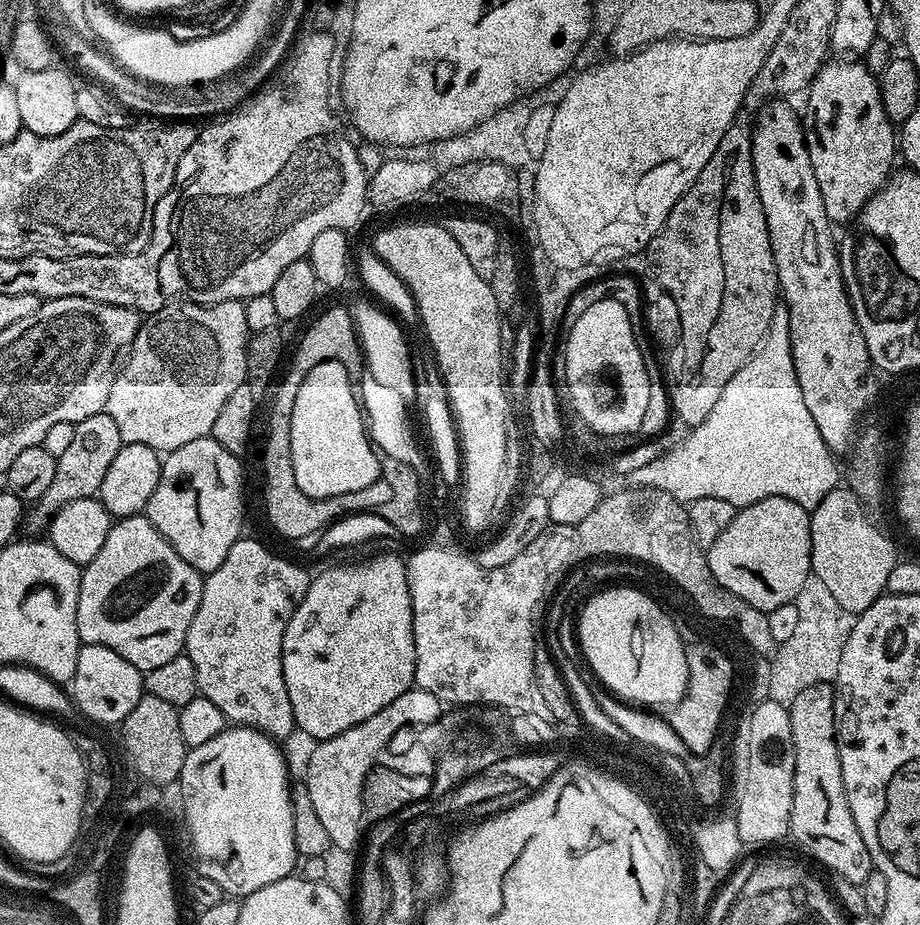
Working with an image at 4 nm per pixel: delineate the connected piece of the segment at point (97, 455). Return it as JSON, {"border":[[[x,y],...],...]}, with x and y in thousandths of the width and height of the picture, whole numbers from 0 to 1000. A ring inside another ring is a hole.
{"border":[[[116,444],[102,448],[83,459],[80,478],[76,478],[76,483],[61,495],[61,507],[59,508],[59,521],[50,529],[50,534],[38,542],[39,549],[29,555],[29,570],[35,570],[36,576],[43,577],[51,572],[52,565],[57,563],[64,549],[80,543],[85,538],[101,538],[108,533],[111,525],[111,517],[115,517],[115,508],[120,499],[124,499],[124,494],[128,492],[132,482],[128,461],[124,457],[124,452],[117,450]]]}

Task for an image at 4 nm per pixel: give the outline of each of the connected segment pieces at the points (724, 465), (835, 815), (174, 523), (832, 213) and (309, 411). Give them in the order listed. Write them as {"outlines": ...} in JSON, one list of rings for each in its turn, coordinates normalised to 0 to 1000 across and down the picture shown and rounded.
{"outlines":[[[[846,331],[841,335],[837,357],[832,361],[830,368],[823,376],[822,382],[809,392],[807,400],[802,400],[802,404],[798,404],[798,409],[793,409],[793,413],[789,413],[789,422],[785,422],[785,430],[780,430],[780,435],[776,435],[776,443],[772,443],[772,448],[767,448],[765,455],[747,469],[749,471],[736,484],[734,482],[727,483],[722,493],[702,504],[698,509],[699,522],[703,526],[724,530],[724,534],[728,534],[734,541],[740,543],[747,543],[754,538],[786,538],[788,543],[793,543],[803,551],[811,548],[812,545],[824,543],[828,538],[849,536],[850,538],[859,538],[874,549],[882,551],[893,544],[915,519],[914,507],[912,505],[909,507],[910,494],[898,482],[898,478],[893,478],[893,469],[889,469],[889,461],[885,461],[885,452],[880,452],[880,443],[876,443],[876,434],[872,431],[872,422],[867,417],[867,404],[863,400],[863,387],[859,378],[859,344],[855,333],[851,331]]],[[[882,738],[871,746],[857,761],[859,789],[863,794],[863,867],[859,880],[859,904],[868,906],[872,915],[878,916],[880,923],[891,925],[891,930],[904,934],[904,945],[917,943],[914,952],[929,958],[938,958],[945,945],[950,942],[948,929],[933,902],[928,880],[924,880],[924,867],[920,867],[920,854],[915,845],[915,824],[911,819],[909,805],[909,782],[907,781],[907,744],[903,738]]],[[[221,471],[211,478],[202,478],[202,482],[193,482],[193,486],[182,490],[174,504],[174,516],[167,534],[163,534],[163,543],[159,550],[162,564],[193,595],[193,599],[211,616],[225,621],[237,616],[241,608],[246,608],[246,599],[250,599],[250,590],[262,583],[261,570],[265,566],[265,510],[261,507],[262,498],[250,486],[246,486],[229,471]]],[[[939,67],[904,68],[897,68],[876,96],[878,130],[876,125],[874,155],[878,158],[880,179],[885,179],[885,192],[889,192],[889,205],[893,205],[896,229],[905,243],[912,244],[929,239],[937,223],[941,223],[943,215],[957,206],[958,201],[970,189],[970,176],[976,173],[976,143],[959,115],[954,82]]],[[[348,391],[333,404],[320,436],[315,464],[320,515],[324,526],[337,539],[363,538],[397,529],[413,517],[412,495],[407,483],[393,437],[383,425],[384,408],[372,391]]]]}

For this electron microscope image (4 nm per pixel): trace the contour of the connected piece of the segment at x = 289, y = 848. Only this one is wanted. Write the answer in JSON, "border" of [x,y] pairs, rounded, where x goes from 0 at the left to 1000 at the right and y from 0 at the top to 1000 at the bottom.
{"border":[[[249,785],[245,787],[237,798],[228,798],[228,802],[220,802],[220,806],[208,810],[201,819],[201,827],[198,828],[193,850],[200,859],[199,890],[204,890],[204,904],[209,907],[209,917],[214,921],[212,942],[218,947],[228,949],[241,958],[241,962],[249,970],[264,971],[276,962],[285,962],[285,958],[293,958],[293,954],[302,954],[307,949],[318,946],[317,938],[324,934],[324,922],[320,910],[320,889],[317,888],[317,852],[313,848],[313,826],[304,814],[305,805],[287,791],[279,787],[266,787],[264,785]]]}

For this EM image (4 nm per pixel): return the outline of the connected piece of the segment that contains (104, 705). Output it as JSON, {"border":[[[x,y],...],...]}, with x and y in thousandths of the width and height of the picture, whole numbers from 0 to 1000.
{"border":[[[93,696],[85,707],[85,720],[80,720],[80,733],[76,736],[76,751],[79,762],[91,774],[97,774],[104,783],[129,784],[146,768],[146,763],[158,751],[154,728],[133,707],[124,707],[115,698]]]}

